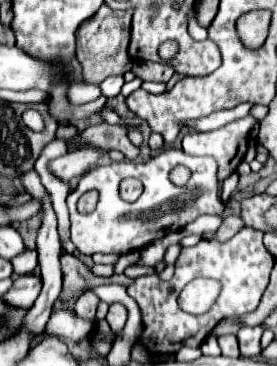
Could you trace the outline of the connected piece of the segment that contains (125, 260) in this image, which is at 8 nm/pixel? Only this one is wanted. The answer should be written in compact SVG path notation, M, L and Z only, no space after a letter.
M132 251L120 256L119 260L114 266L114 274L122 274L124 270L139 260L139 252Z

